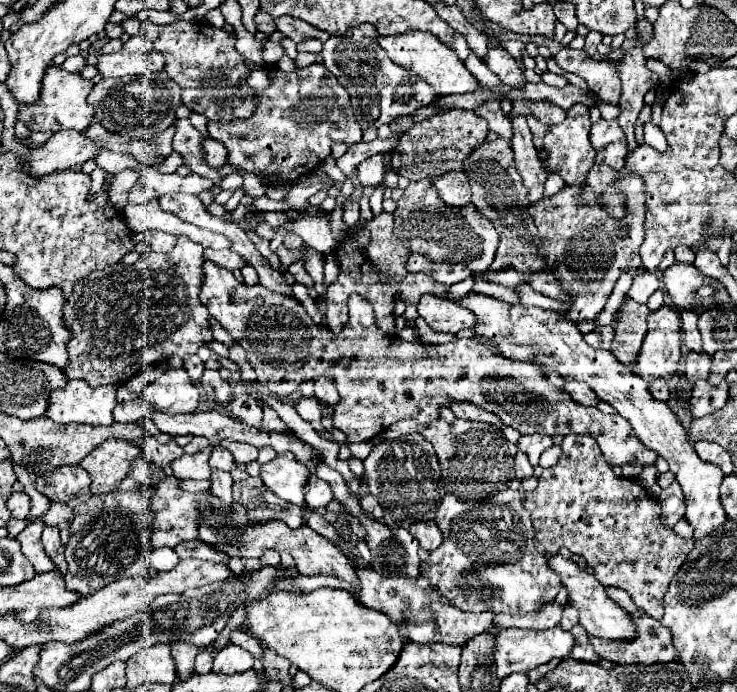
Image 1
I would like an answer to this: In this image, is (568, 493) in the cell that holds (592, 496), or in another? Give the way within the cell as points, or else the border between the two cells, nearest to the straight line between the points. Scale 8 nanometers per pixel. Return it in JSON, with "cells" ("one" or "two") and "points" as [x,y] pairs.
{"cells":"one","points":[[579,498]]}

